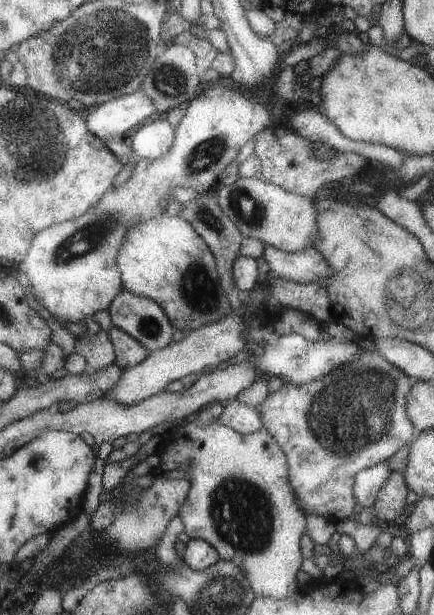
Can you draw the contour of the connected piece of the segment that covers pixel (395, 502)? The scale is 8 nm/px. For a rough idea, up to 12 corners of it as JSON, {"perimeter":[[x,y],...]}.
{"perimeter":[[392,472],[374,502],[377,519],[393,523],[405,512],[404,475]]}

